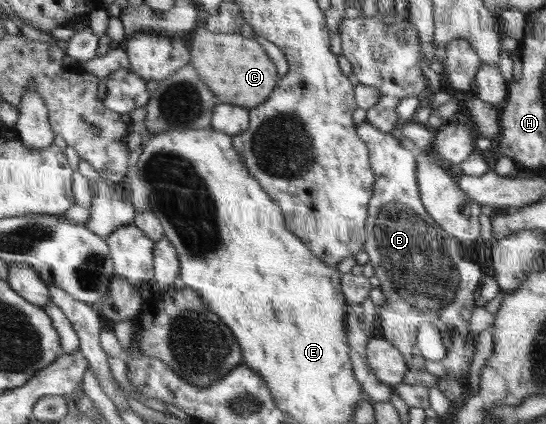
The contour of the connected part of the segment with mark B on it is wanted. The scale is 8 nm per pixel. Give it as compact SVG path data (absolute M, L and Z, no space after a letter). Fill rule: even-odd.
M368 121L357 125L357 135L366 143L369 161L375 181L373 195L368 205L366 219L365 245L363 251L368 254L370 264L374 267L375 276L381 282L379 288L386 295L386 303L377 305L380 334L391 342L404 357L408 369L420 369L436 377L459 379L467 374L476 350L476 341L469 329L474 303L482 280L482 270L474 261L464 259L462 244L456 237L442 230L426 212L418 190L416 178L416 159L412 151L407 150L399 138L385 133L372 126ZM430 323L438 327L438 332L445 342L446 356L438 362L425 359L417 347L417 329Z

